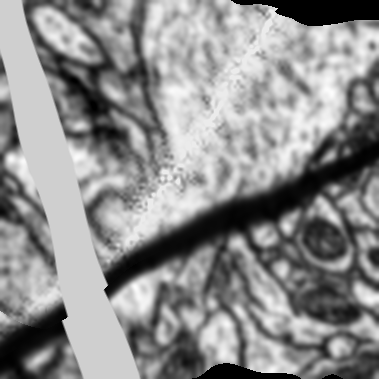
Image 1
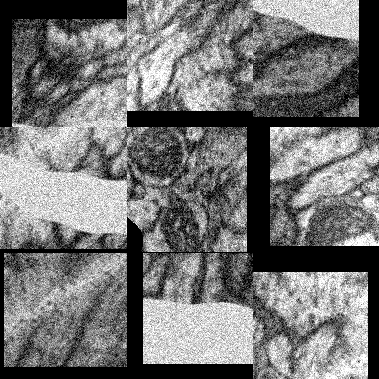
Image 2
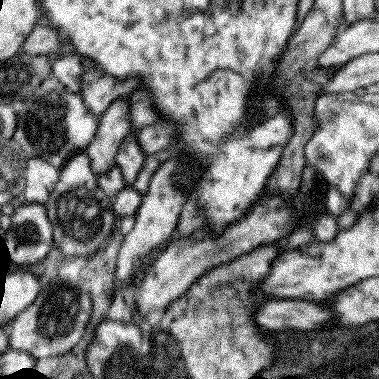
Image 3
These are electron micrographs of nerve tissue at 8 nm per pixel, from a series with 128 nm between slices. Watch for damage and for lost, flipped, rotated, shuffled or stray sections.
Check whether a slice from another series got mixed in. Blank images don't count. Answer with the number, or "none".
none

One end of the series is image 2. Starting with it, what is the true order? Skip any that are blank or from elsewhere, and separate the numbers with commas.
2, 3, 1

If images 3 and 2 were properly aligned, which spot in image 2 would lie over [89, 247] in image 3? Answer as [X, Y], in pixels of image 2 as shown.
[171, 182]

